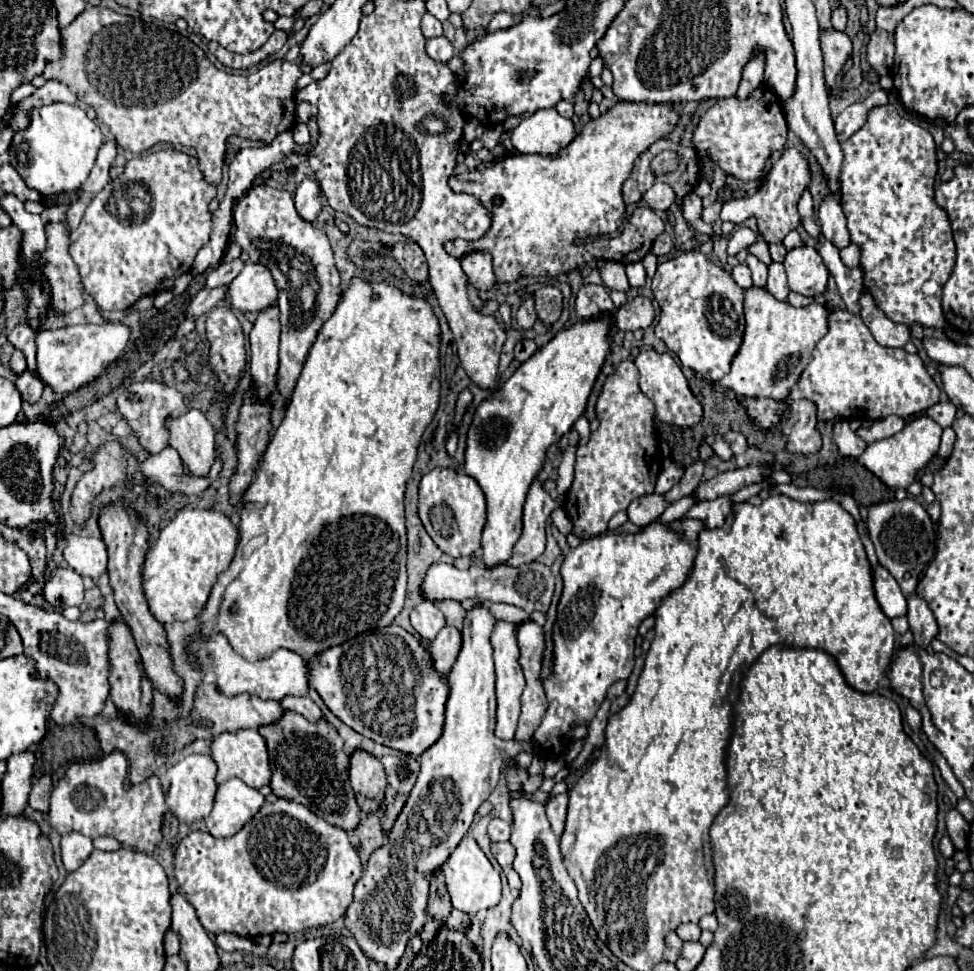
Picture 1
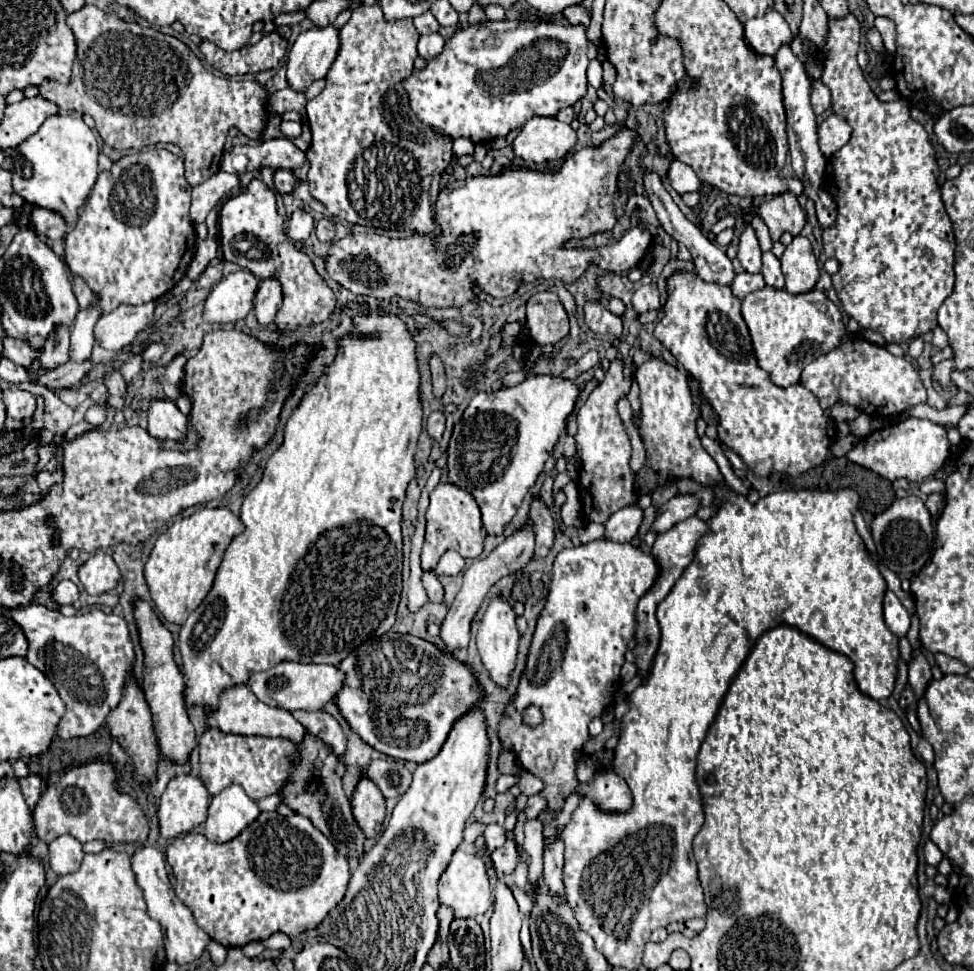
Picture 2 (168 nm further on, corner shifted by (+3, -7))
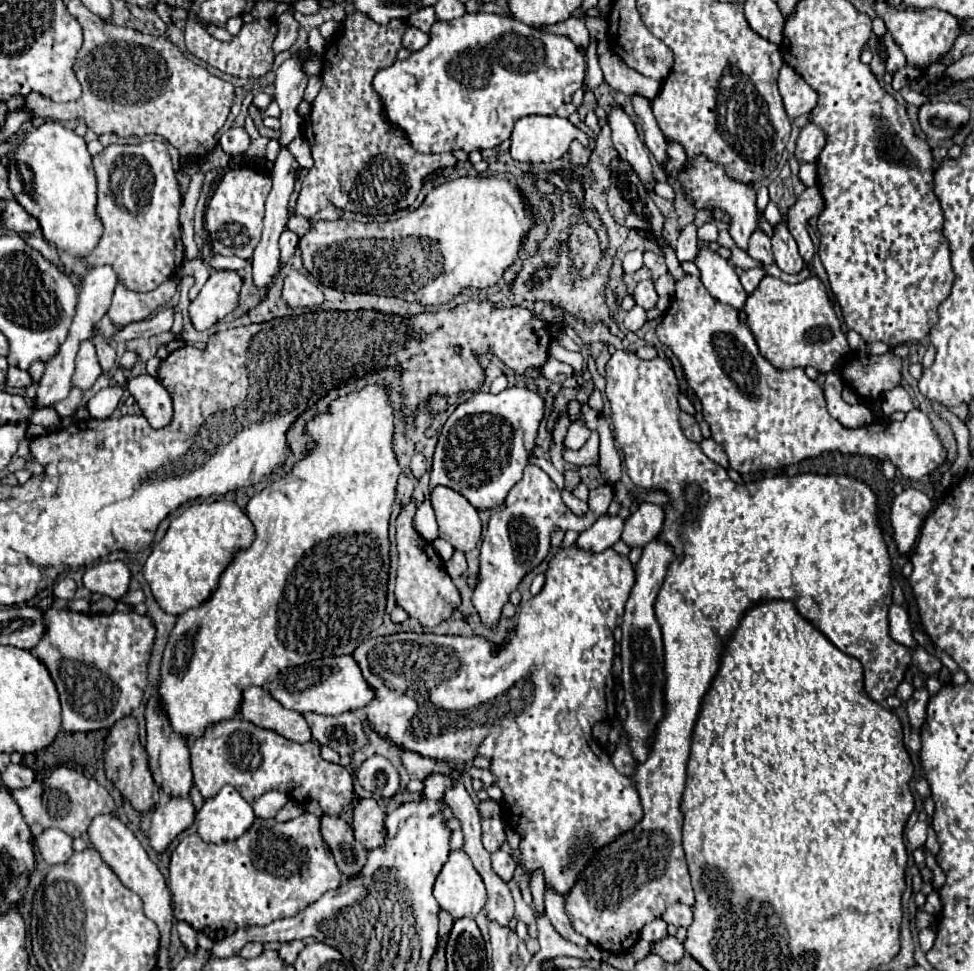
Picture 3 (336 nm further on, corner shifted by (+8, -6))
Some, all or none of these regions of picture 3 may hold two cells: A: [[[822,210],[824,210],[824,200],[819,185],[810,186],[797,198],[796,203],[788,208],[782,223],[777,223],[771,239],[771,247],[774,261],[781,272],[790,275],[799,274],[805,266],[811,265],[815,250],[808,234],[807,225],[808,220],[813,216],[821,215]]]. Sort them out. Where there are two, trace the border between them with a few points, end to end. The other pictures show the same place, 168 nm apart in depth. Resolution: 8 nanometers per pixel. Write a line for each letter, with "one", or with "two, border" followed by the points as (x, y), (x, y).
A: two, border (784, 220), (787, 230), (796, 242), (798, 252), (806, 265)

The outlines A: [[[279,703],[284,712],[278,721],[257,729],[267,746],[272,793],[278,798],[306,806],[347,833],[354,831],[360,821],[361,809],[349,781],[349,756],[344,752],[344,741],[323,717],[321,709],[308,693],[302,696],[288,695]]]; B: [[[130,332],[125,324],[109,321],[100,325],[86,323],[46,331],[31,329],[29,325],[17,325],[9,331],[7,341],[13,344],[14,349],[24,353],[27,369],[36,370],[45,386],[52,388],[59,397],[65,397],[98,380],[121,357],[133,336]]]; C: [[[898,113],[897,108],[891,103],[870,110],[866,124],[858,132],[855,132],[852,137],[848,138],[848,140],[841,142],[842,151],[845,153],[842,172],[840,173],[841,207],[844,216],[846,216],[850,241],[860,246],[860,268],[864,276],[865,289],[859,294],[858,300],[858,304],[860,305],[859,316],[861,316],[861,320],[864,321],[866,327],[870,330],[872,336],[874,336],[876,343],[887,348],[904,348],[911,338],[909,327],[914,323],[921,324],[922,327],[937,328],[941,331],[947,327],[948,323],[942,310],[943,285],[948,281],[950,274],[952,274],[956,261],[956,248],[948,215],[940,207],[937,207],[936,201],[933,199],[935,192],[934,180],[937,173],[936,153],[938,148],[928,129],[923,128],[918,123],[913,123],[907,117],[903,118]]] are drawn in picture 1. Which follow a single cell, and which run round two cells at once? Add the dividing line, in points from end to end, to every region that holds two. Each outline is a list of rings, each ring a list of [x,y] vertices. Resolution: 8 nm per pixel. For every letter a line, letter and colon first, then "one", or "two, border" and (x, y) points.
A: two, border (284, 710), (290, 709), (309, 720), (322, 717)
B: two, border (37, 331), (35, 336), (36, 369)
C: two, border (865, 288), (886, 315), (896, 322), (904, 323), (908, 327)

